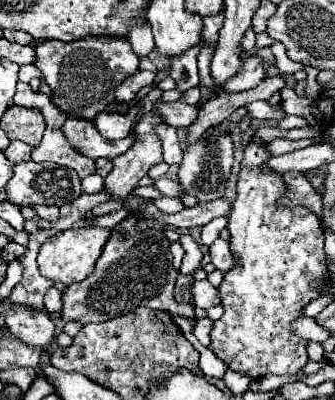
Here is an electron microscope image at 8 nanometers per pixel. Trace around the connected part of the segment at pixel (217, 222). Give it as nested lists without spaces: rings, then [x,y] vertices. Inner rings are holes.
[[[215,218],[215,220],[211,220],[209,224],[205,224],[205,226],[201,228],[201,242],[203,242],[205,246],[211,246],[211,244],[219,238],[219,232],[221,232],[225,226],[227,226],[227,218]]]

